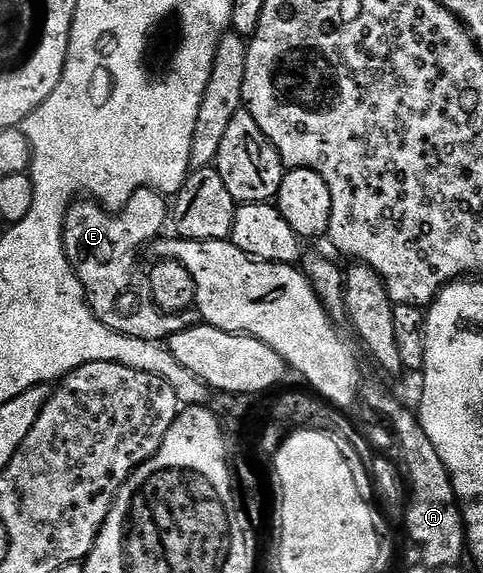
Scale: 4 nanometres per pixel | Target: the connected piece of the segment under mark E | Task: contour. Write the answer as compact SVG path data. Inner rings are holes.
M145 187L136 192L128 201L128 205L117 213L111 213L100 203L75 201L70 204L64 221L66 256L74 265L74 272L78 275L80 285L86 294L86 303L92 309L92 313L108 329L128 337L136 337L140 341L160 343L169 340L170 336L180 333L188 326L186 315L169 315L158 308L152 297L147 268L145 266L142 268L142 259L138 256L145 243L147 245L153 244L163 234L162 226L165 223L167 226L167 196L160 191L154 191L151 187Z

